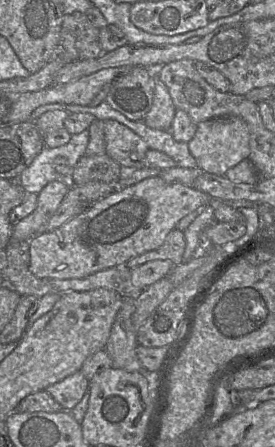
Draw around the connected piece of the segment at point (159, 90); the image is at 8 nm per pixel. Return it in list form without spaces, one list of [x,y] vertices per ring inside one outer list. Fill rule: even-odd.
[[[154,70],[154,97],[150,111],[147,113],[144,123],[153,129],[170,130],[176,108],[169,94],[167,86],[157,77]]]

